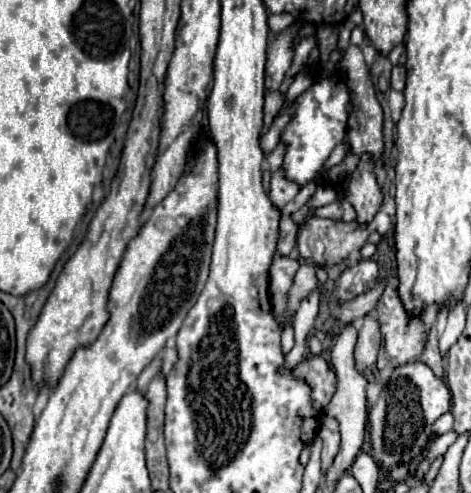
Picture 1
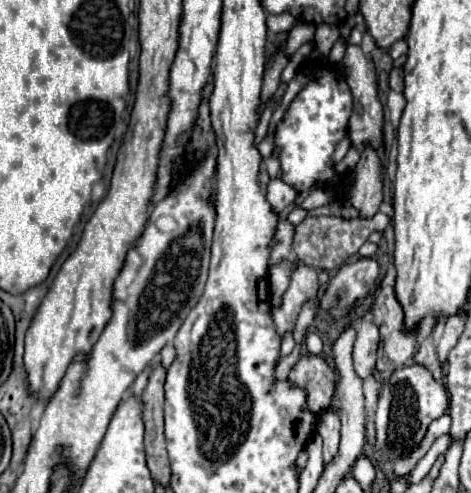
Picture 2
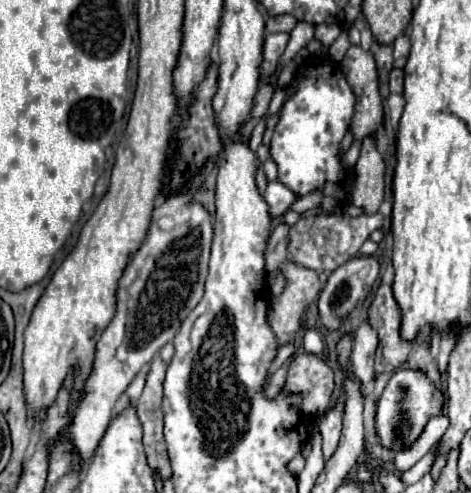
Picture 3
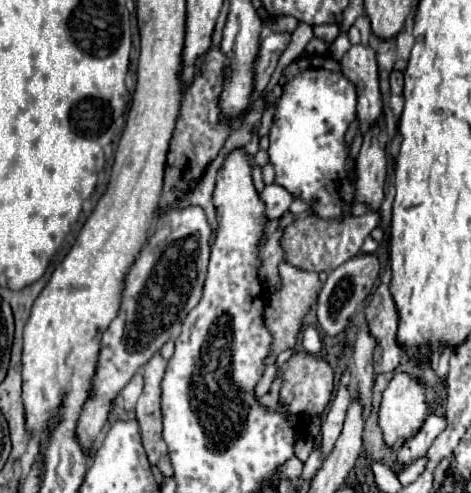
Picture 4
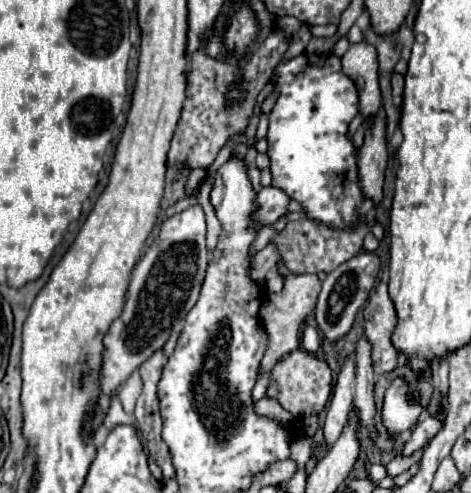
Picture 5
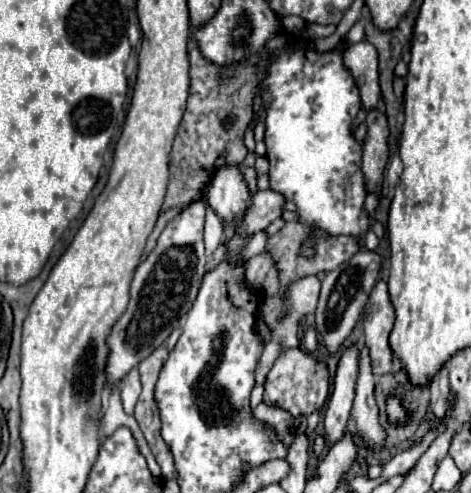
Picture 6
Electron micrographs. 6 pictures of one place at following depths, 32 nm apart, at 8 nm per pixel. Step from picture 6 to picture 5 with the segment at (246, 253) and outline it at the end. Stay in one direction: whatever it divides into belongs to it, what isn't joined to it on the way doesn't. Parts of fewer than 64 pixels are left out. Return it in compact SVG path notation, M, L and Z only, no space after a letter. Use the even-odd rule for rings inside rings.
M269 224L268 226L262 227L256 239L254 240L252 247L251 247L251 254L255 255L257 252L262 250L274 237L275 232L273 230L273 224Z

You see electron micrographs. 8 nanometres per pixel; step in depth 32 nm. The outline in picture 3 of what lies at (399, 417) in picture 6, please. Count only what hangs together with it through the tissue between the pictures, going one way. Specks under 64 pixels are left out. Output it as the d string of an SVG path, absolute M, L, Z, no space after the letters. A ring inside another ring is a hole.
M398 370L390 378L388 386L382 392L376 412L376 428L380 434L380 444L390 450L400 450L410 446L424 430L430 416L438 416L444 404L442 392L430 382L424 372L414 370Z

